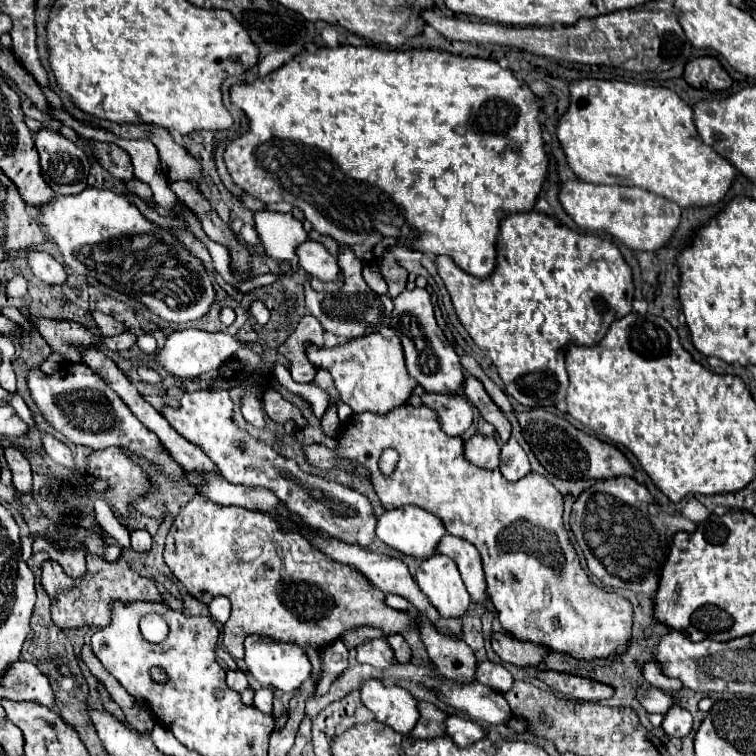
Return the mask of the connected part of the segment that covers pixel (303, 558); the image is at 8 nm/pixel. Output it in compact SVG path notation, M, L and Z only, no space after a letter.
M196 495L188 505L182 507L182 511L178 513L176 517L176 525L172 525L168 537L166 537L166 549L164 549L164 561L166 565L170 567L170 571L174 573L174 577L184 585L184 589L194 595L198 601L202 603L210 603L214 597L218 595L226 595L230 601L232 601L232 615L228 619L228 623L224 625L224 647L226 651L234 657L234 659L244 659L244 639L248 635L260 635L260 637L266 637L266 639L274 639L274 641L286 641L286 643L296 643L300 647L326 647L328 643L336 641L344 631L350 631L350 629L356 629L356 627L374 627L374 629L380 629L384 637L390 637L394 633L404 633L408 629L420 629L420 615L410 615L406 611L396 611L392 607L388 607L384 603L384 593L380 589L374 589L374 585L356 569L348 567L348 565L342 565L338 561L330 561L326 555L318 553L318 549L314 549L310 545L310 541L306 541L306 537L302 537L300 533L294 533L294 531L284 531L278 523L274 523L274 519L270 519L268 515L262 515L262 513L250 513L246 509L240 509L240 507L220 507L216 503L210 503L208 499Z

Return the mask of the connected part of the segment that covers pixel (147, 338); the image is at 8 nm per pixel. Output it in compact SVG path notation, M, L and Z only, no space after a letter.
M144 333L144 335L138 337L138 347L140 347L144 353L152 355L152 353L156 351L156 339L154 339L150 333Z

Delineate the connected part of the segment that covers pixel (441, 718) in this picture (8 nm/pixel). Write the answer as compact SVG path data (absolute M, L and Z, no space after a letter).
M420 703L420 721L412 729L410 737L416 739L434 739L446 735L446 713L440 711L434 703Z

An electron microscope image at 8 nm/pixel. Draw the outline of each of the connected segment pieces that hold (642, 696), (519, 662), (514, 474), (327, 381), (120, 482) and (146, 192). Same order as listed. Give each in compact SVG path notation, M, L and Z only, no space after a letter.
M656 687L640 689L638 699L648 713L660 713L660 715L666 715L666 709L670 709L670 705L674 705L676 701L668 691L662 691Z
M494 633L492 649L502 659L502 663L510 663L520 669L538 667L550 653L548 647L526 643L526 641L516 641L508 633Z
M510 437L510 441L502 445L500 469L508 481L518 481L520 477L530 473L530 461L518 441L514 441L514 437Z
M318 369L314 383L316 383L316 385L320 385L322 389L326 389L326 391L332 395L332 401L334 401L334 403L340 399L340 397L338 397L338 391L334 389L334 383L332 383L332 377L330 377L330 373L326 373L324 369Z
M118 447L94 451L88 457L88 465L96 465L102 477L102 481L94 483L94 487L106 491L106 499L116 507L116 511L128 517L130 501L140 497L148 487L140 467L130 463L130 459Z
M130 179L130 181L126 181L126 185L128 185L128 191L134 193L134 195L138 195L140 199L144 199L144 201L152 199L152 189L146 183L142 183L138 179Z

